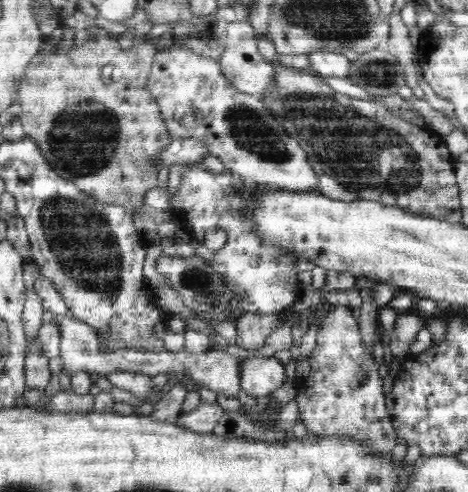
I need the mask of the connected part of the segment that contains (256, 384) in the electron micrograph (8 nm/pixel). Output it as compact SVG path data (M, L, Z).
M249 358L242 362L240 388L260 398L280 388L284 378L287 378L284 366L276 358Z

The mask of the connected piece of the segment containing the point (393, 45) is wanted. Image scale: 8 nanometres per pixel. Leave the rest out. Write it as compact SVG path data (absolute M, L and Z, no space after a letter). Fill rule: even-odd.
M392 11L389 16L390 32L388 33L387 49L390 54L403 66L405 85L412 89L413 95L418 99L423 99L424 93L416 79L414 69L412 43L410 43L410 32L408 27L402 22L400 11Z

